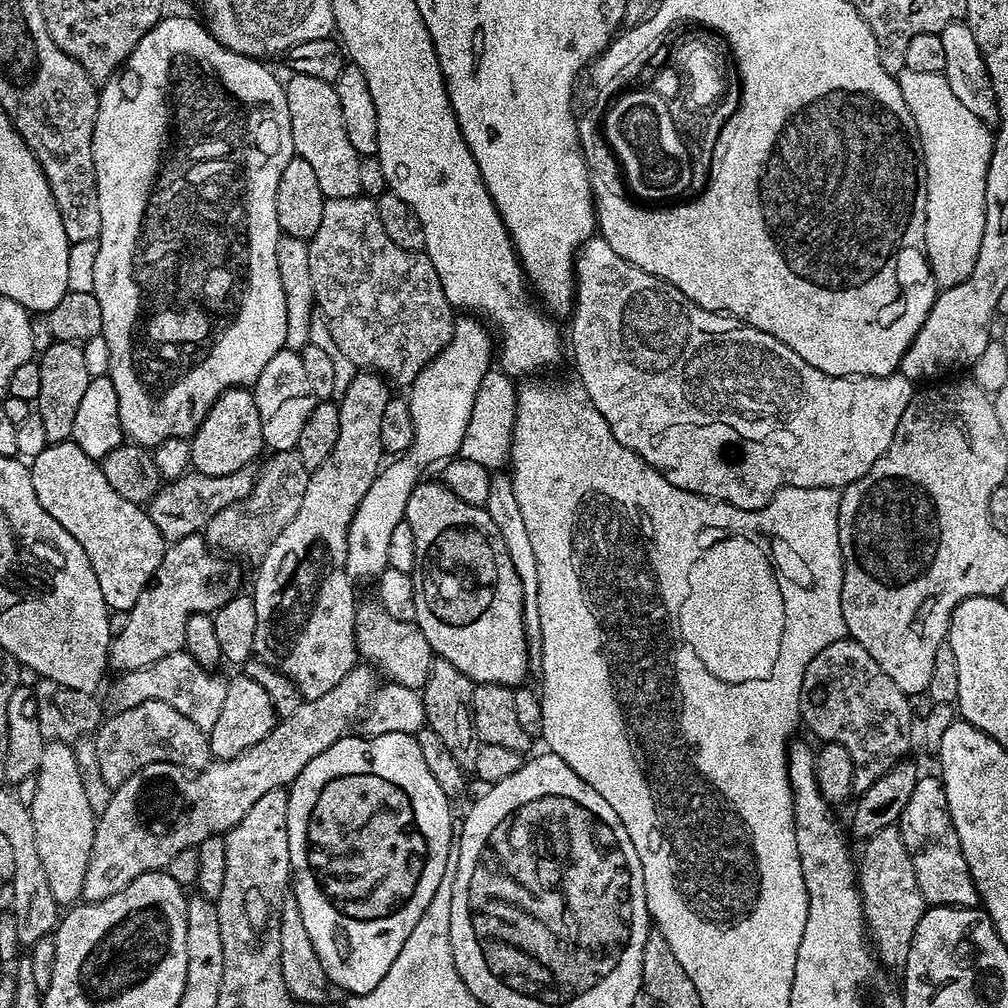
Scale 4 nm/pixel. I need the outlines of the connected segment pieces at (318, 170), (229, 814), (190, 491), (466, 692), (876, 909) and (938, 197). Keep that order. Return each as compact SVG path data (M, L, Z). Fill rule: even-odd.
M292 74L289 77L284 93L290 106L295 155L310 162L310 167L318 177L318 186L327 199L361 195L358 170L362 157L356 153L354 146L350 146L346 126L342 126L342 105L338 103L335 87L322 78L310 78L310 74Z
M364 662L357 663L356 667L350 670L350 674L346 674L346 678L342 678L342 682L334 686L334 690L322 694L322 698L304 700L298 710L283 717L272 732L262 738L262 742L250 746L250 750L234 758L209 762L206 767L193 772L179 768L176 764L147 764L142 770L126 778L126 782L122 782L122 786L113 791L110 806L106 806L106 810L99 813L94 830L94 846L90 850L90 862L86 866L86 882L82 882L81 897L90 904L102 902L118 894L118 890L130 886L134 878L147 872L167 869L168 863L182 850L195 848L211 836L226 834L235 824L242 822L242 818L246 818L246 810L250 810L250 806L254 806L254 802L258 802L262 794L270 794L270 790L291 785L311 760L330 750L334 742L349 735L351 728L348 727L352 723L353 727L362 714L367 713L377 687L377 669ZM143 792L156 792L156 808L160 811L156 816L156 832L147 828L140 817L140 795Z
M255 463L242 466L242 470L234 470L234 474L202 474L189 470L178 479L165 483L153 494L146 504L148 516L158 526L165 541L181 540L205 531L214 514L226 509L231 504L238 503L252 494L258 479L258 468Z
M439 658L433 659L432 669L428 675L428 681L424 683L422 695L424 698L424 718L427 727L434 730L434 734L438 734L438 738L442 738L442 742L446 742L446 750L450 750L450 754L454 758L454 762L458 762L458 766L465 770L471 770L474 761L478 759L478 750L481 743L476 738L474 730L474 722L472 721L472 689L474 682L466 674L462 674L462 670L458 670L458 666L454 666L450 662Z
M899 827L878 830L863 841L864 857L858 860L858 887L864 903L864 922L870 943L881 964L889 970L903 970L910 954L910 942L922 918L926 901L920 892L912 853L904 845Z
M904 68L898 73L898 79L902 90L902 98L906 98L906 106L914 118L914 126L918 126L924 165L926 166L926 234L924 235L924 252L928 255L928 265L932 268L932 277L936 280L937 289L943 290L950 286L958 286L958 282L962 282L967 276L972 275L974 262L978 258L978 250L982 246L982 234L986 226L986 180L992 158L994 132L989 125L983 124L978 118L974 118L974 114L970 114L970 110L966 110L966 106L962 106L962 102L958 102L957 96L954 95L954 90L950 90L950 82L943 74L921 74L918 70Z

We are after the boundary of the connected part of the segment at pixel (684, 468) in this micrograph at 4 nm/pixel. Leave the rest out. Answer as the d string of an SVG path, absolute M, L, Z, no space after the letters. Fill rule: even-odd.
M596 234L586 241L576 258L576 299L570 313L572 320L572 356L576 359L578 382L586 390L590 402L606 418L614 438L622 442L634 454L656 468L674 486L687 492L697 492L713 500L722 500L742 510L758 510L765 508L774 498L780 488L835 488L843 490L848 485L862 478L886 454L890 442L894 438L894 430L898 430L898 422L902 422L902 414L906 406L910 406L914 395L913 381L905 376L893 374L890 376L831 376L822 374L810 362L798 358L790 346L778 342L770 334L749 324L734 322L733 317L723 312L711 312L698 306L678 286L670 286L662 278L654 274L646 274L638 266L626 262L605 242L604 237Z

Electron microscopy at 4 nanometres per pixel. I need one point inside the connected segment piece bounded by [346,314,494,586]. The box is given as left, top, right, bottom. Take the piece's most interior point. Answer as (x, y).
(440, 400)

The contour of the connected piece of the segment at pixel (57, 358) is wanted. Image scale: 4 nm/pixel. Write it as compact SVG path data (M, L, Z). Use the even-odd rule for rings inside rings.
M52 340L49 345L49 348L44 353L41 351L38 356L42 370L42 390L38 390L34 412L42 418L48 443L60 444L63 440L72 439L74 418L78 414L78 406L86 395L86 386L90 386L92 376L90 371L86 370L86 359L80 344Z

